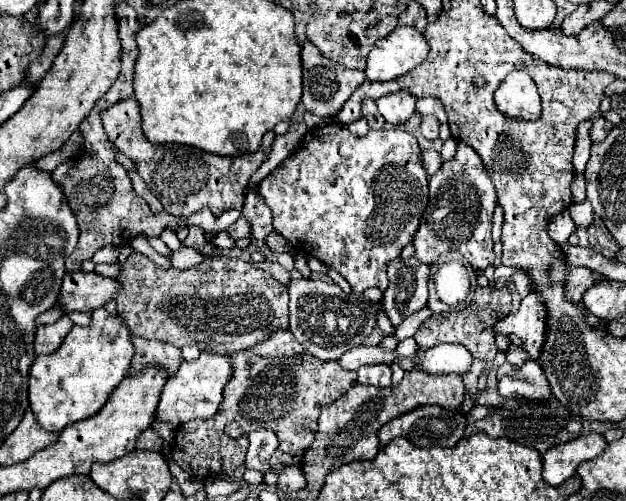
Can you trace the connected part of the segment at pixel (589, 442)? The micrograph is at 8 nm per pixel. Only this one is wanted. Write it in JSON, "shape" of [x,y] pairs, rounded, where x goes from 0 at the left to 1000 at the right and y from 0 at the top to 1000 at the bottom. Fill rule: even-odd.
{"shape":[[[958,864],[927,868],[914,880],[895,884],[869,904],[866,956],[879,968],[895,968],[920,944],[920,932],[930,920],[962,908],[968,896],[968,876]]]}

